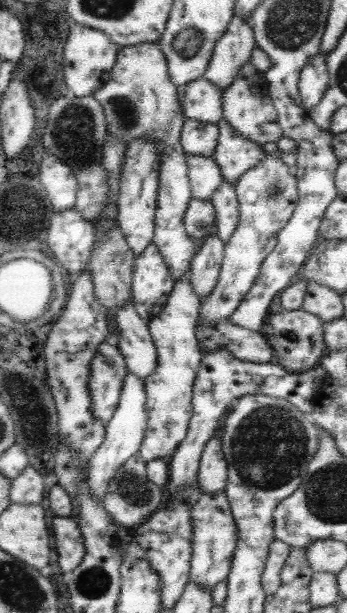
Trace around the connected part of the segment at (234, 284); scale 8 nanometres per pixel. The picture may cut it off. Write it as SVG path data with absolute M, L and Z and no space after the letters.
M275 154L265 155L263 161L259 162L259 165L239 176L237 183L235 183L235 188L238 198L239 222L237 223L237 227L235 227L235 231L233 231L233 235L231 235L227 243L225 243L221 272L219 272L215 289L207 298L200 300L199 315L201 315L211 327L215 327L215 323L219 322L219 320L230 317L233 312L235 312L235 309L239 307L243 297L251 290L255 278L257 274L259 274L263 260L274 250L274 246L278 242L276 234L285 227L285 224L287 224L287 221L291 218L299 198L297 176L291 175L289 173L289 166Z

